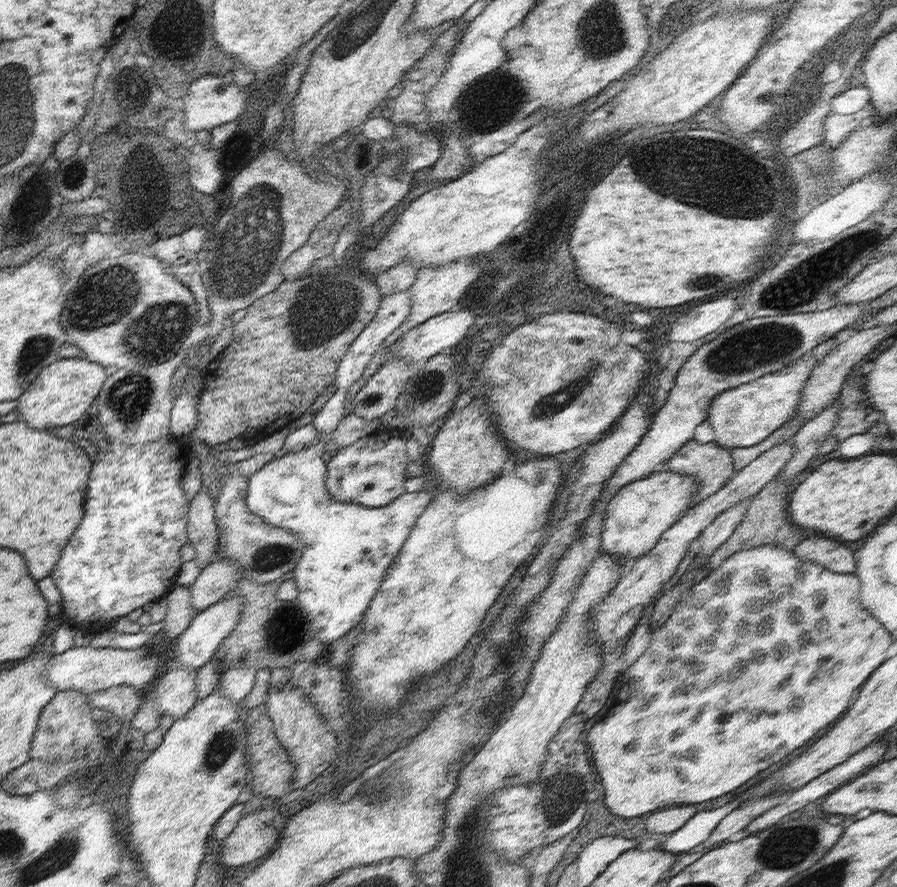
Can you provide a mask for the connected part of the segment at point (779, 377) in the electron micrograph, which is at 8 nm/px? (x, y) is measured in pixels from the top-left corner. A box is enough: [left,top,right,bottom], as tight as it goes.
[706,354,815,450]

